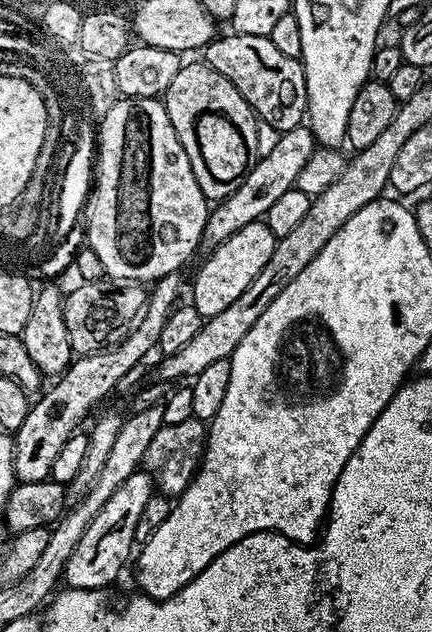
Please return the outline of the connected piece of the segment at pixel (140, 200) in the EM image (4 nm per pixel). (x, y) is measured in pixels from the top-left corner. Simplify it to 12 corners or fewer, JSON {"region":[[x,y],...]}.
{"region":[[159,98],[97,128],[86,247],[158,282],[200,251],[209,201]]}

